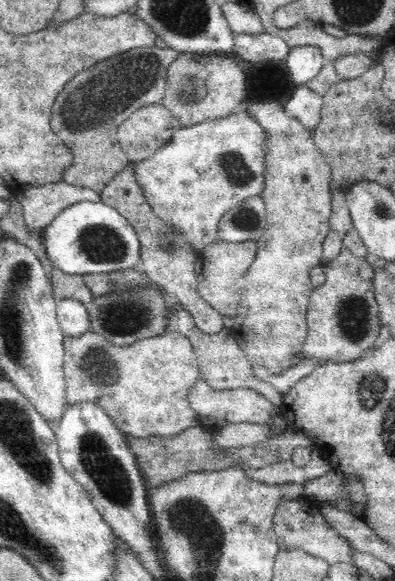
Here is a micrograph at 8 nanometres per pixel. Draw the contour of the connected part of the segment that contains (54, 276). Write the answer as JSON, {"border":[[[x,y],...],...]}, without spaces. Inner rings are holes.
{"border":[[[53,268],[50,280],[53,285],[54,298],[57,300],[72,299],[88,304],[94,299],[82,274],[67,274],[58,268]]]}

